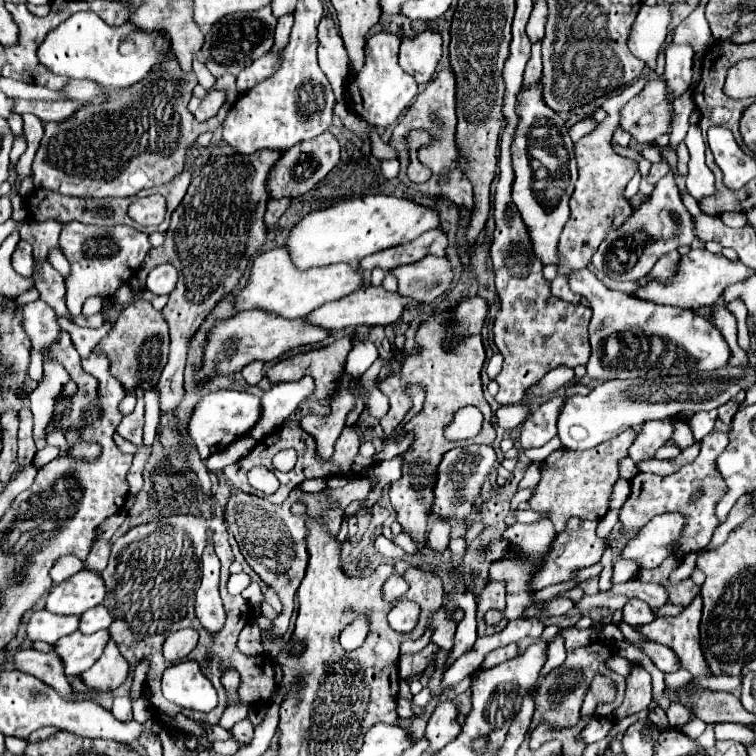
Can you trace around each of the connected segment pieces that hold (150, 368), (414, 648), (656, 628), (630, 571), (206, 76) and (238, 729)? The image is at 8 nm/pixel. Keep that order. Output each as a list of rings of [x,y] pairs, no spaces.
[[[135,298],[117,318],[111,332],[93,348],[93,352],[105,354],[109,358],[109,372],[115,376],[127,392],[141,388],[143,392],[151,390],[167,364],[169,354],[169,328],[159,310],[151,306],[145,298]]]
[[[428,629],[423,634],[421,639],[418,640],[408,640],[401,644],[400,654],[413,654],[421,651],[430,642],[430,637],[432,635],[432,630]]]
[[[697,596],[679,616],[655,618],[651,624],[635,626],[635,630],[649,642],[657,642],[675,650],[681,668],[689,670],[693,678],[703,678],[709,674],[709,664],[703,658],[699,642],[699,622],[701,622],[701,596]]]
[[[615,560],[615,562],[613,562],[613,578],[611,578],[611,582],[613,582],[613,584],[627,582],[627,580],[635,578],[637,572],[639,572],[639,566],[635,566],[635,562]]]
[[[197,55],[193,57],[193,71],[195,72],[198,83],[203,86],[206,90],[211,90],[214,86],[216,79],[214,76],[207,70],[207,68],[199,62]]]
[[[249,720],[237,722],[237,724],[231,728],[231,734],[233,734],[233,738],[235,738],[241,746],[247,746],[247,744],[251,744],[251,740],[253,740],[253,724],[251,724]]]

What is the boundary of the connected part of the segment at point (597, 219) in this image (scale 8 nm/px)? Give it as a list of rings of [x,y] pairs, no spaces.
[[[639,78],[637,82],[629,84],[619,94],[613,94],[611,98],[607,98],[601,106],[607,112],[605,120],[601,120],[591,134],[587,134],[579,142],[575,142],[575,160],[577,160],[577,168],[579,168],[579,178],[577,178],[577,184],[575,184],[575,192],[571,194],[571,200],[569,200],[571,216],[569,216],[569,220],[567,220],[563,232],[561,232],[559,246],[557,246],[557,254],[559,254],[557,278],[551,282],[551,294],[555,294],[561,300],[567,300],[571,304],[579,304],[581,296],[571,292],[569,276],[575,270],[585,268],[591,262],[591,256],[595,254],[599,244],[605,240],[607,232],[619,228],[633,214],[631,200],[625,198],[623,190],[625,190],[627,182],[633,178],[633,174],[637,172],[637,162],[631,160],[631,158],[619,156],[611,148],[609,138],[611,138],[613,130],[617,128],[619,108],[623,104],[627,104],[627,100],[631,100],[645,86],[645,82],[647,82],[645,78]]]

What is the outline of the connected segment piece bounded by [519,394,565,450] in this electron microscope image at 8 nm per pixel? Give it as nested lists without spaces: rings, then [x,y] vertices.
[[[557,394],[551,400],[543,402],[521,426],[521,446],[527,448],[539,448],[545,442],[549,442],[557,434],[557,418],[561,414],[561,408],[565,406],[565,396]]]

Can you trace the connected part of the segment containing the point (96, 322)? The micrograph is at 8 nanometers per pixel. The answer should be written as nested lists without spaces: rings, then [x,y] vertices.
[[[93,314],[91,316],[77,316],[77,318],[73,319],[73,322],[80,327],[91,327],[91,328],[99,328],[101,324],[103,324],[103,314]]]

